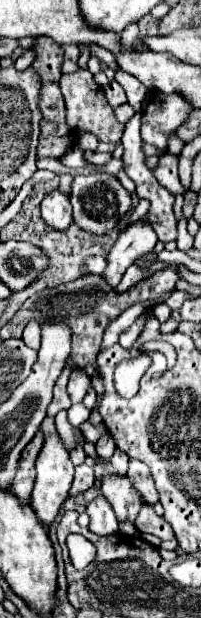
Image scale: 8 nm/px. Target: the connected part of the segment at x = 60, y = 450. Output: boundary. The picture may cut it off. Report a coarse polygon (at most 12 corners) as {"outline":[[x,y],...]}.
{"outline":[[54,419],[46,443],[36,459],[30,507],[52,525],[68,497],[74,465]]}

